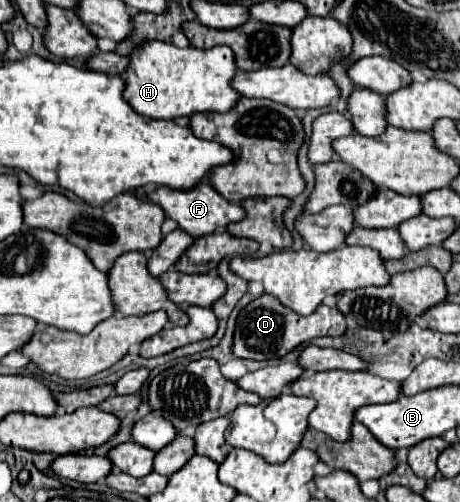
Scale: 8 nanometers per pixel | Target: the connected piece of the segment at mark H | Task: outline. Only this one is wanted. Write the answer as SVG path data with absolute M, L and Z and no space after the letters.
M143 41L131 51L123 95L137 113L153 119L189 117L191 113L205 111L221 113L229 111L239 99L239 93L229 85L235 71L233 51L223 45L203 51L195 47L179 49L165 41Z

